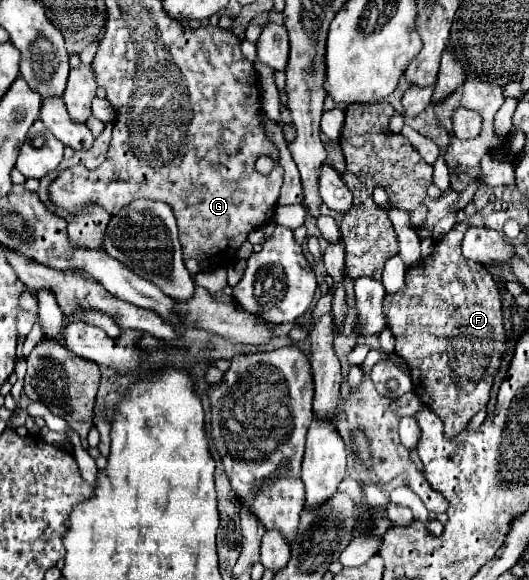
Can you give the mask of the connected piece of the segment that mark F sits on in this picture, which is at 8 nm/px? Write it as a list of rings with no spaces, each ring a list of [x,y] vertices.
[[[458,221],[452,231],[436,243],[434,257],[408,269],[406,285],[398,293],[386,295],[382,303],[386,325],[396,337],[394,353],[408,365],[414,393],[426,409],[432,409],[432,413],[438,415],[448,439],[462,433],[468,421],[486,407],[506,341],[502,327],[502,301],[492,275],[482,263],[468,261],[460,253],[460,241],[468,227],[466,221]]]

